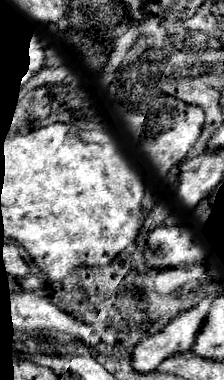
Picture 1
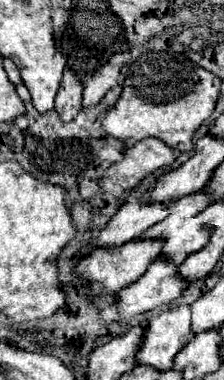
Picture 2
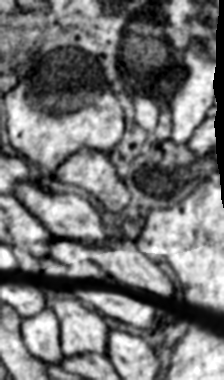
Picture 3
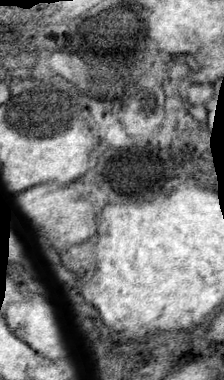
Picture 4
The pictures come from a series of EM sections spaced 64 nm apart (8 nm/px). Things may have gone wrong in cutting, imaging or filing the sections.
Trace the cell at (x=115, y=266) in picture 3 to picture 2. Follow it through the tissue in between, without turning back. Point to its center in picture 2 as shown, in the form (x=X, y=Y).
(x=131, y=219)

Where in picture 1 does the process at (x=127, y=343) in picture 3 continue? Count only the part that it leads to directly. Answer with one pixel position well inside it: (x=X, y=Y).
(x=176, y=338)

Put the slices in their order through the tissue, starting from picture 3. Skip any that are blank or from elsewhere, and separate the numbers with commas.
3, 2, 1, 4

